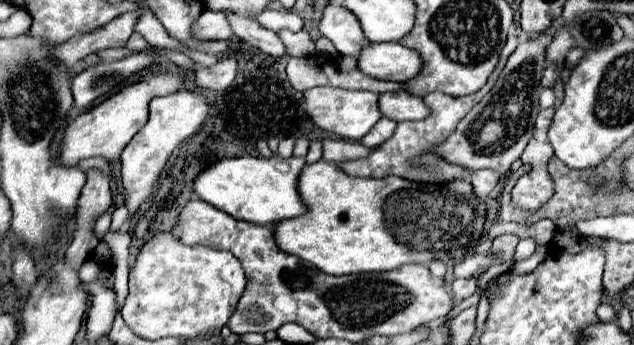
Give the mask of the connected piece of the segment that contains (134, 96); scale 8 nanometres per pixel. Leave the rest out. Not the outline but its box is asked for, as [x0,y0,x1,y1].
[59,71,183,169]

